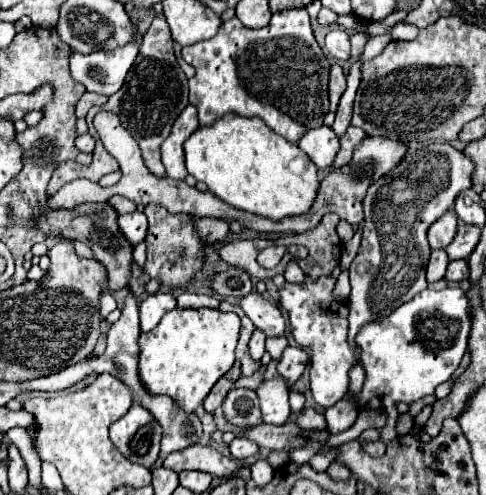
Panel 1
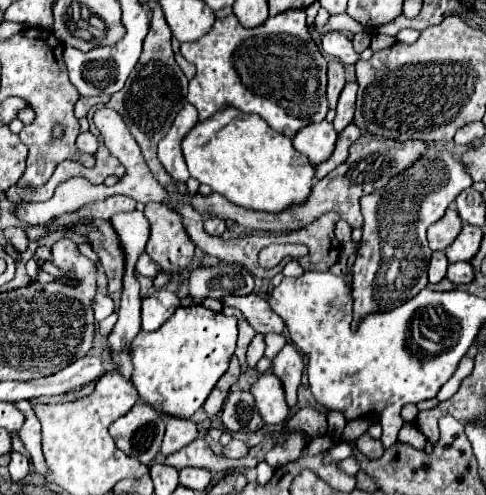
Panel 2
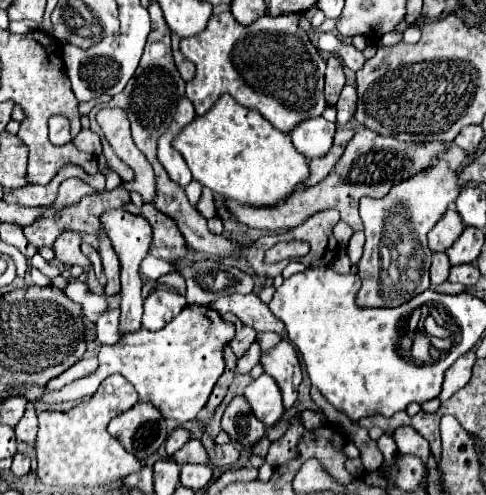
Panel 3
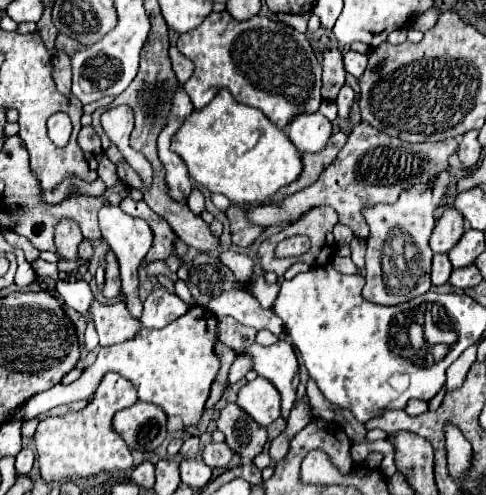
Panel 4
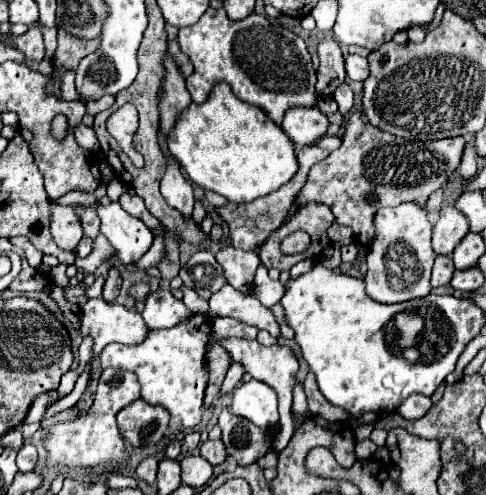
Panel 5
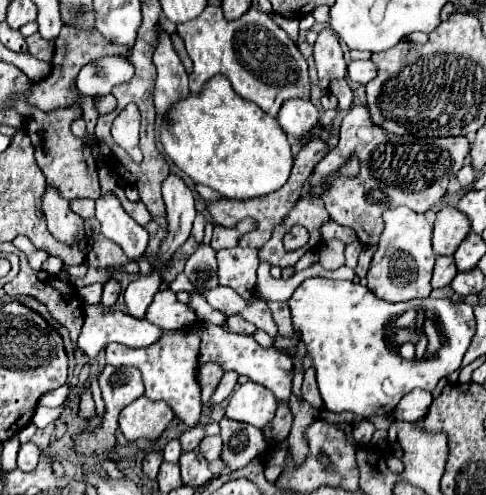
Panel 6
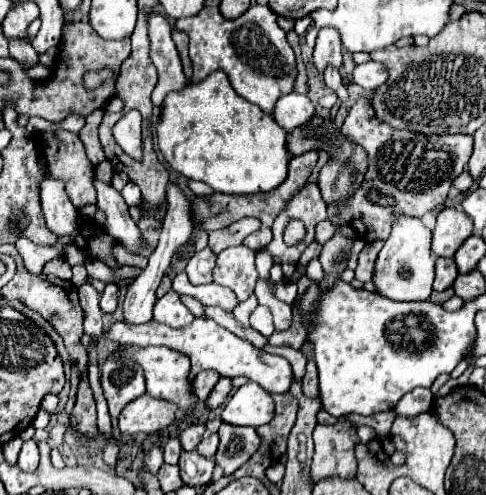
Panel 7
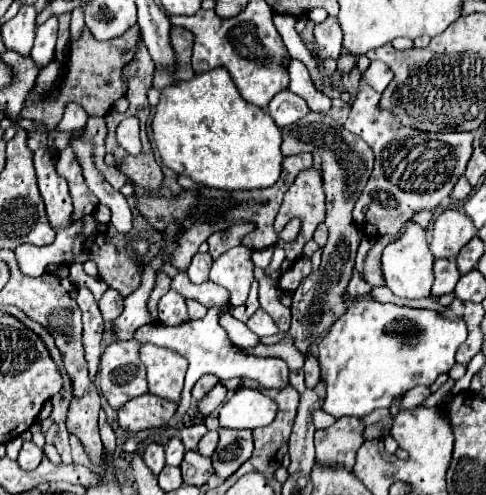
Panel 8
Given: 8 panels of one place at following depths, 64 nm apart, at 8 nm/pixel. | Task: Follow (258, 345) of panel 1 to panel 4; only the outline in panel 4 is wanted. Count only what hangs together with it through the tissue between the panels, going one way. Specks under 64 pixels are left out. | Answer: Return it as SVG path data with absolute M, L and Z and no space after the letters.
M242 354L242 356L238 356L236 358L236 362L232 364L232 368L230 368L230 376L228 376L228 384L234 384L234 382L238 382L238 380L242 380L250 370L252 370L252 366L254 366L254 360L252 360L252 356L246 356L246 354Z

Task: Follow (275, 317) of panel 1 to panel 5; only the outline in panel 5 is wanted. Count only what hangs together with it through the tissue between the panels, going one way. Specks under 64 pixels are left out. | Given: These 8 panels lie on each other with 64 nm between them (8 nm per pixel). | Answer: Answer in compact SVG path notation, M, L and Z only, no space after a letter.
M228 284L210 298L210 310L216 316L228 316L260 330L268 330L274 338L280 336L280 326L272 310L264 308L252 294L244 294Z

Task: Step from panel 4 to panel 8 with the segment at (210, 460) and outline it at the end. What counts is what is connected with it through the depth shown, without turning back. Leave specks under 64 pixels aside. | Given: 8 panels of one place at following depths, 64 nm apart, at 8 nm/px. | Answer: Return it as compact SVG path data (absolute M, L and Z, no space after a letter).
M208 432L208 434L198 442L196 452L200 452L202 456L212 456L212 452L216 450L216 446L218 446L218 432Z

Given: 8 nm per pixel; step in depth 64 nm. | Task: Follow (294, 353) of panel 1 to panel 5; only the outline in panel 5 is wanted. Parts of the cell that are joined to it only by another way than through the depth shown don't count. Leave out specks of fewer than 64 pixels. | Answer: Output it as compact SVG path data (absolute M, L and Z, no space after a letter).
M212 336L212 342L220 342L232 356L232 362L240 362L244 364L246 372L256 378L256 380L262 380L266 382L270 388L276 390L278 394L278 402L280 402L280 432L278 436L274 438L274 448L278 450L284 450L288 440L292 438L294 434L294 422L292 422L292 390L296 386L296 374L298 374L298 360L294 356L294 352L290 350L290 346L286 344L276 344L276 346L262 346L258 344L256 340L216 340L216 336Z

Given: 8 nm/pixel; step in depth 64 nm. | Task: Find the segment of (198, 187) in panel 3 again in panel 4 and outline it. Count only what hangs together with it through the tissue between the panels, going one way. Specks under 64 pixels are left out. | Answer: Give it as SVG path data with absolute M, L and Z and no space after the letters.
M193 188L189 197L187 198L187 204L190 210L196 215L200 215L205 210L205 198L200 190Z

